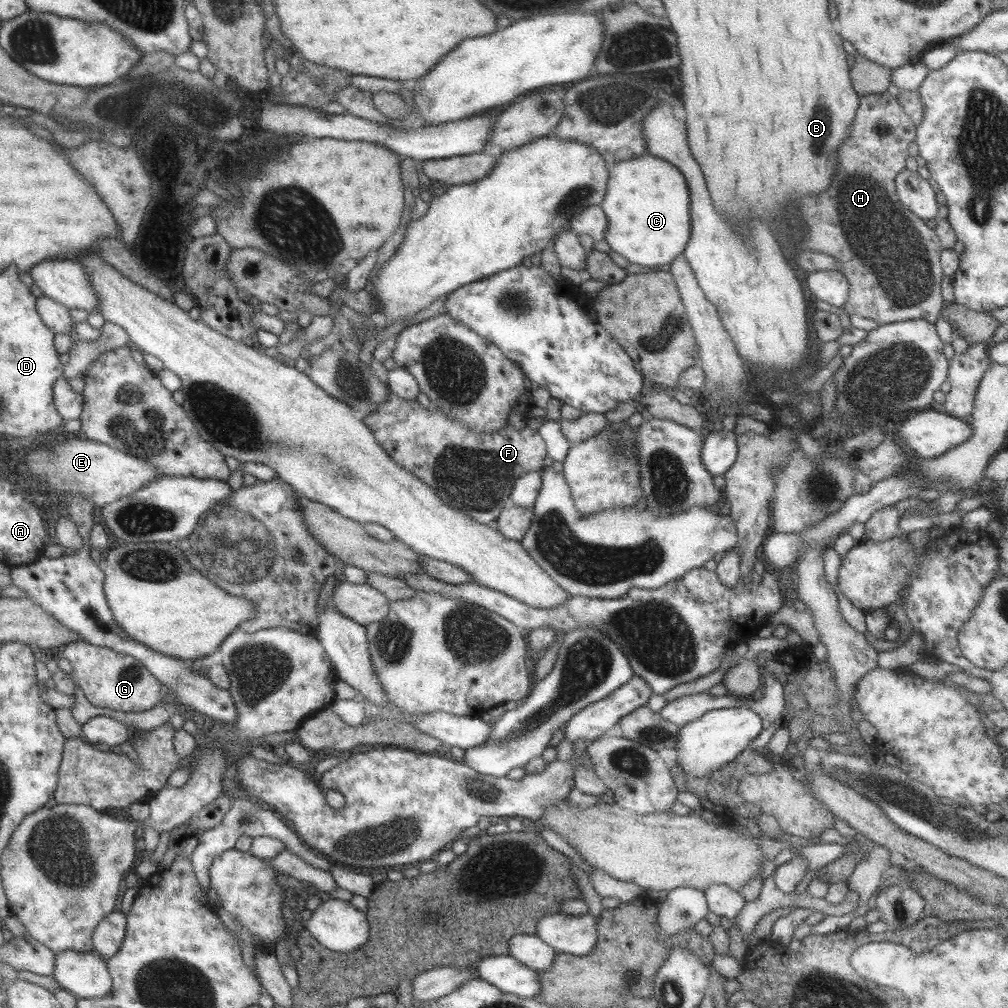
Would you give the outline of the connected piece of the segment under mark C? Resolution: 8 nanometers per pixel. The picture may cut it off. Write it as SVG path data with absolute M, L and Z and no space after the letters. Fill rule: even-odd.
M645 154L608 166L606 191L600 207L607 219L603 240L629 262L630 269L666 267L681 255L690 235L689 189L672 164Z

